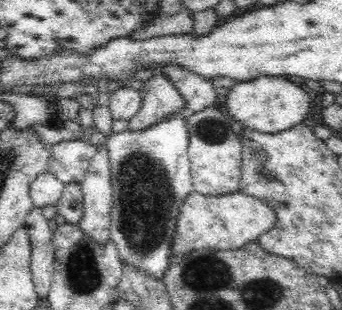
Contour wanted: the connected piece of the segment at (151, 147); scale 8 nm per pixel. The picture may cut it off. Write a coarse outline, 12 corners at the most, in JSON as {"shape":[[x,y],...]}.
{"shape":[[185,108],[109,132],[110,239],[163,279],[192,192]]}

